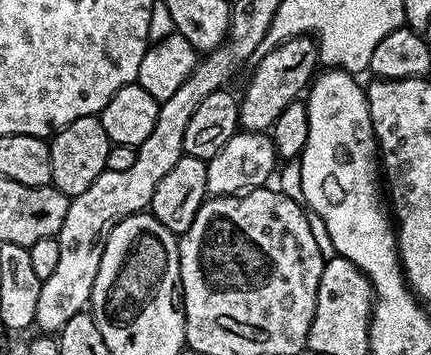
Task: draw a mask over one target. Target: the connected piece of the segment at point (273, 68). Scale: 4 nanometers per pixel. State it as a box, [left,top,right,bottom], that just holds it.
[240,36,319,132]

